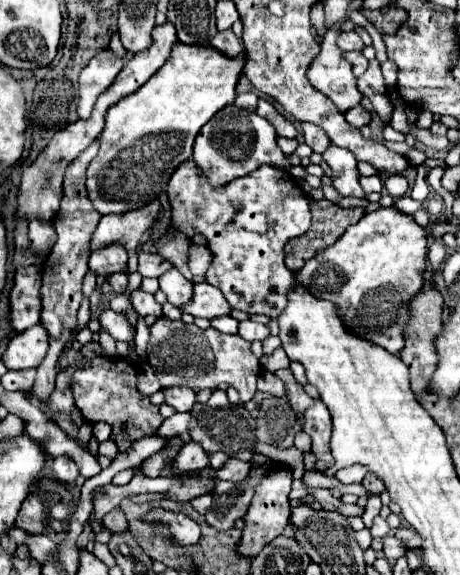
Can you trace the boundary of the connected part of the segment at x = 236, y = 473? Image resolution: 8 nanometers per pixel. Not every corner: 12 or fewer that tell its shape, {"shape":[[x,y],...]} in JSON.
{"shape":[[228,460],[216,470],[218,480],[244,480],[250,474],[250,462]]}

